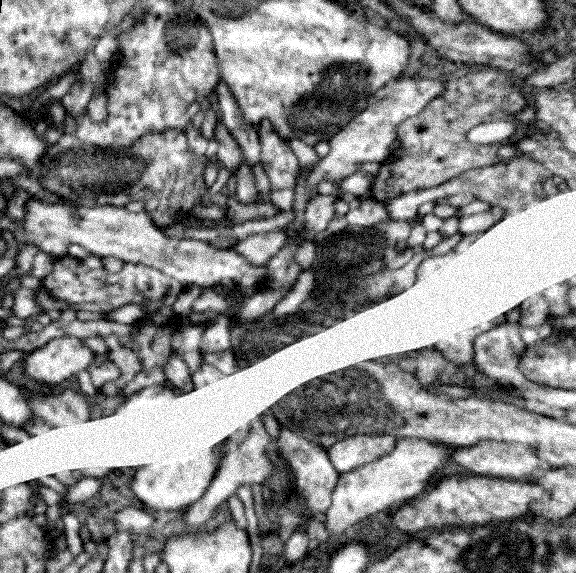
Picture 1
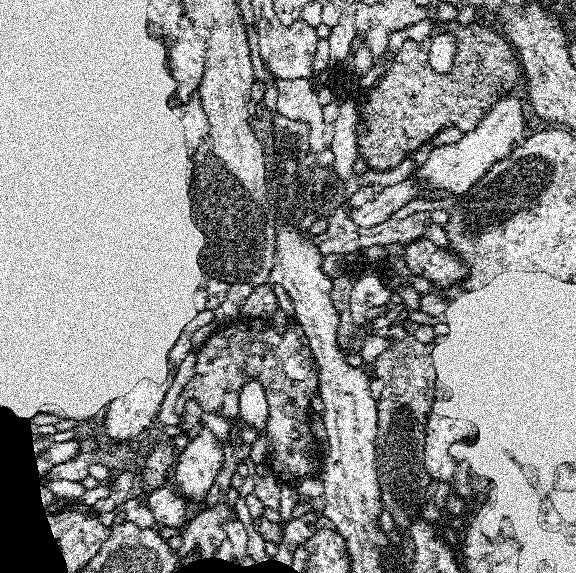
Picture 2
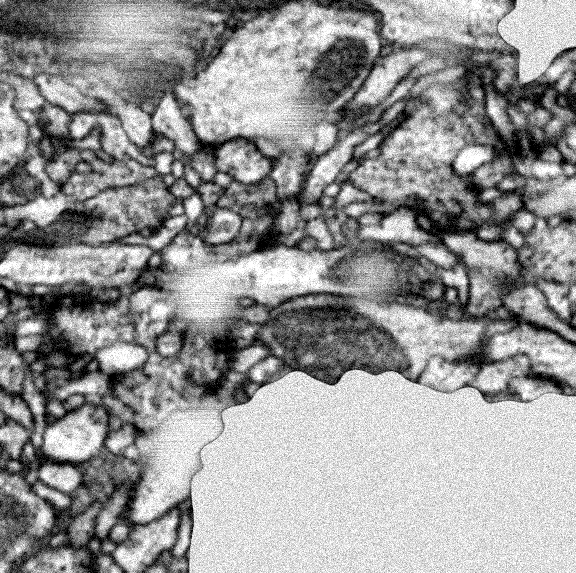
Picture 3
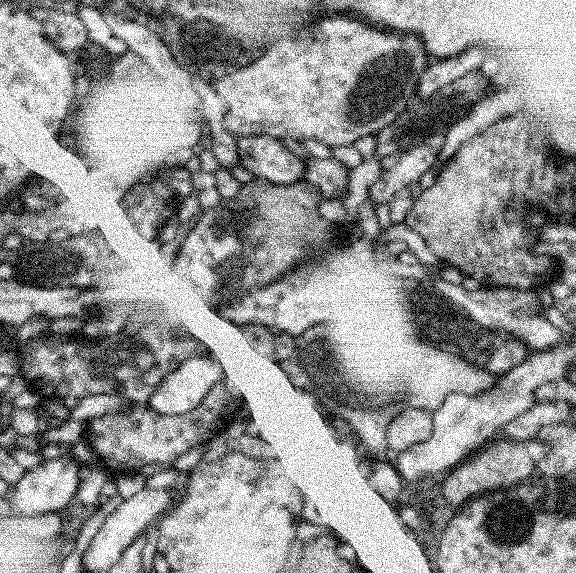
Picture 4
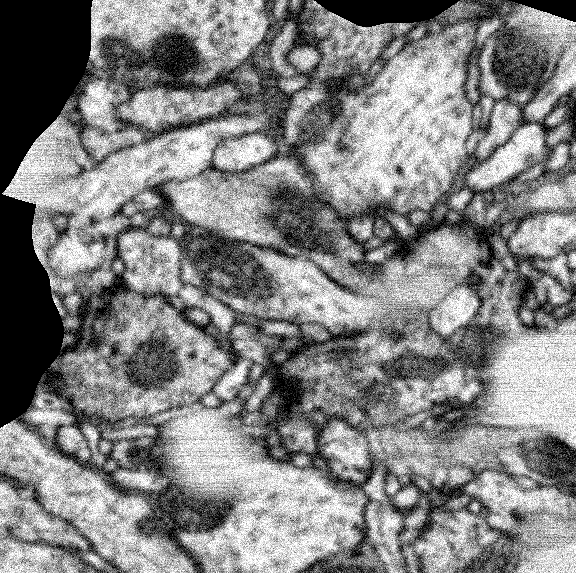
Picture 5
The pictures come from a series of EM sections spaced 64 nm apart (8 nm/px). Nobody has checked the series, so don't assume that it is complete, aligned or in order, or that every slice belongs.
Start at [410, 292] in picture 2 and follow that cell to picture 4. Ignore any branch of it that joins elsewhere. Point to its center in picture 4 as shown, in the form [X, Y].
[229, 187]

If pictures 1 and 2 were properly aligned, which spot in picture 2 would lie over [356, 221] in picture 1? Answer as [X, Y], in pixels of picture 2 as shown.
[351, 181]

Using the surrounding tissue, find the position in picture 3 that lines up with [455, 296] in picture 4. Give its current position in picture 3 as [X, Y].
[421, 249]

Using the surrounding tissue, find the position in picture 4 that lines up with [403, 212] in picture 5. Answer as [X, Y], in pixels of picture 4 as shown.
[230, 453]

